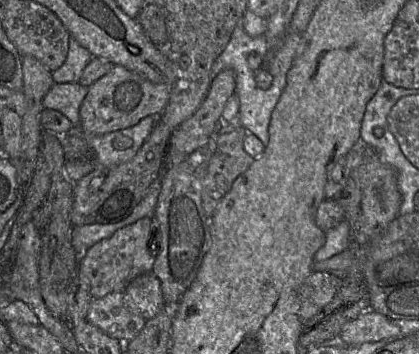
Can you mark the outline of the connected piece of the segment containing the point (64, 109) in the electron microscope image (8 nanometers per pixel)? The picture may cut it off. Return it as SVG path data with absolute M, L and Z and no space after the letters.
M79 82L54 83L42 100L43 108L62 113L74 130L80 130L79 109L87 91L88 87Z

